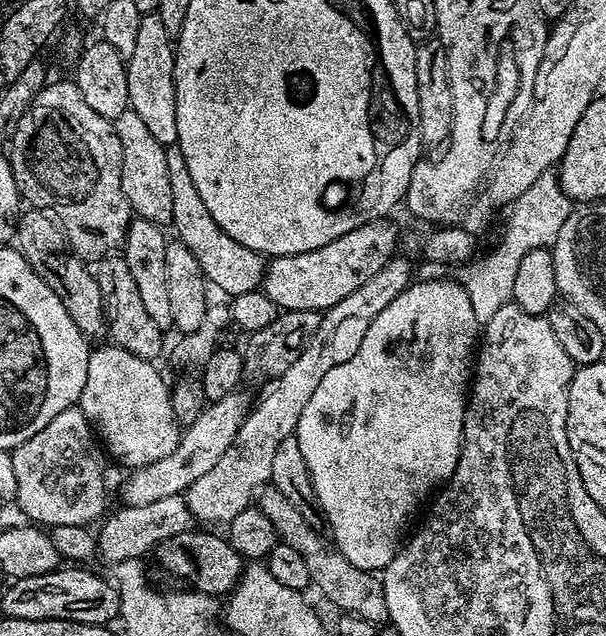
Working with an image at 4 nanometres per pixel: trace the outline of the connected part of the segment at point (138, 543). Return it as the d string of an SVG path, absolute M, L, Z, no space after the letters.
M178 494L154 500L149 504L137 506L124 504L119 508L121 510L114 511L113 509L103 519L104 527L98 530L98 554L101 559L104 557L108 564L115 564L130 558L143 559L144 554L151 555L161 543L191 529L194 522L187 499Z

